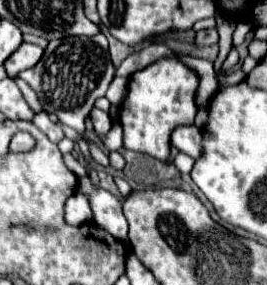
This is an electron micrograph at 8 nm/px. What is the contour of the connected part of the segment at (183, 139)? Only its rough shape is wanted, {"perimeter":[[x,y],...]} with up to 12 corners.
{"perimeter":[[196,124],[176,126],[170,136],[180,152],[200,158],[202,134]]}

